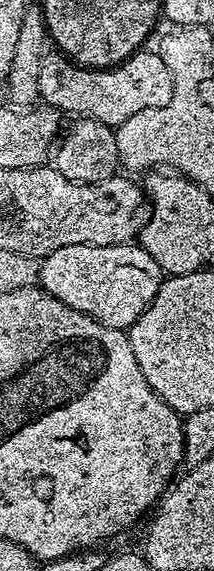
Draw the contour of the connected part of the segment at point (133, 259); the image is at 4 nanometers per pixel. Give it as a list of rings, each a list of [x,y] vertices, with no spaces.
[[[75,243],[71,247],[59,247],[51,251],[39,261],[39,285],[46,289],[50,295],[59,299],[61,303],[67,303],[69,307],[77,311],[83,311],[88,317],[116,329],[128,330],[130,325],[143,315],[143,311],[155,299],[159,291],[163,274],[159,263],[147,255],[147,251],[137,243],[123,245],[84,245]]]

